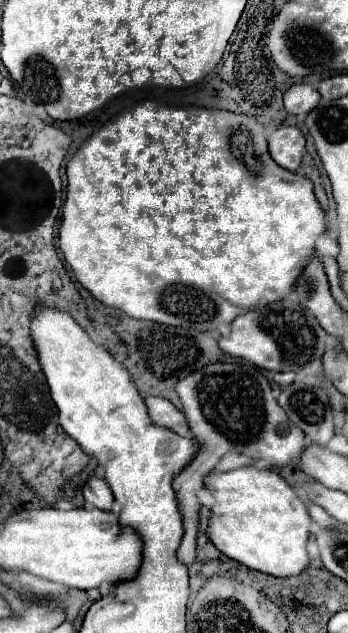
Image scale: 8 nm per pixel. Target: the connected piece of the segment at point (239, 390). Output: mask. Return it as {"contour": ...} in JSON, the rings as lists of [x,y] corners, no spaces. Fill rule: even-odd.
{"contour":[[[213,363],[207,365],[177,385],[177,395],[181,397],[183,411],[187,413],[193,437],[199,439],[199,457],[185,467],[175,479],[175,491],[179,497],[181,513],[185,517],[185,537],[179,547],[179,559],[187,565],[195,561],[195,539],[197,539],[197,515],[199,497],[197,491],[203,487],[201,479],[205,471],[215,469],[215,461],[229,451],[243,453],[253,459],[267,459],[273,467],[287,467],[299,461],[301,451],[307,447],[303,431],[295,427],[279,407],[271,393],[271,385],[257,367],[249,363]]]}

